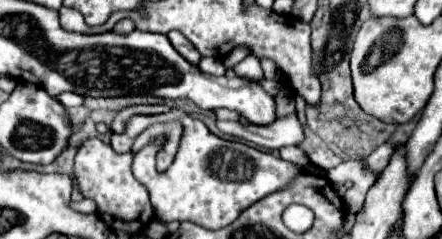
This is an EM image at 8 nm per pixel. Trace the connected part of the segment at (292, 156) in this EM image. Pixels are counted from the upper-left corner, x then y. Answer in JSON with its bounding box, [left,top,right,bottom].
[279,146,309,164]

